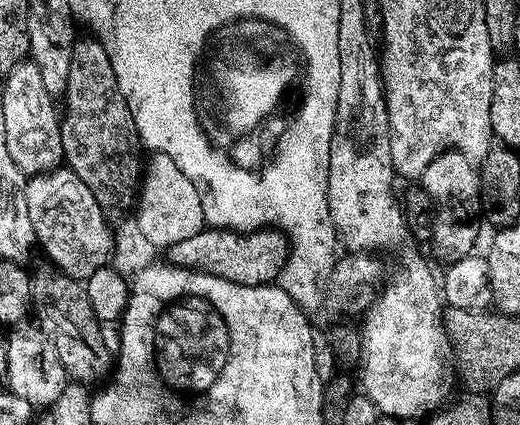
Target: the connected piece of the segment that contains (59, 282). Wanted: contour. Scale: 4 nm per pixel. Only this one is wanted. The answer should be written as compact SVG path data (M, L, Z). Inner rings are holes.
M57 268L49 269L35 269L30 280L33 321L42 329L44 336L52 340L60 356L60 364L64 364L73 381L75 378L78 382L101 383L111 373L112 350L106 347L106 338L102 335L105 334L104 328L92 312L92 300L88 300L86 287L79 279L69 278Z

